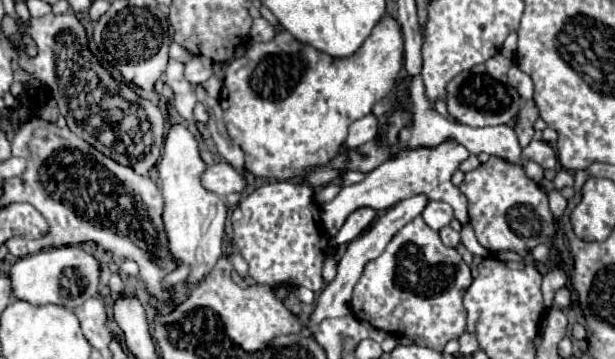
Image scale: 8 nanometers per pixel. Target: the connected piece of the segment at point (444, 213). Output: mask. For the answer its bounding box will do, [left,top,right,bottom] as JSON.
[423,200,453,232]

